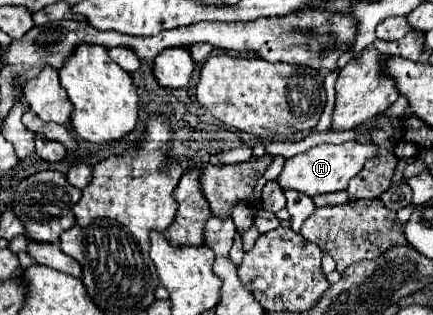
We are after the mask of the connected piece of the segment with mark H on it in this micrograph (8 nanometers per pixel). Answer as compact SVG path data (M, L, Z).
M348 140L342 144L320 144L302 154L296 154L294 158L288 158L282 174L278 176L278 184L282 188L300 190L306 196L318 196L318 194L346 190L348 182L360 172L360 168L364 168L366 160L372 160L376 154L378 154L378 144L374 144L374 142L362 144L358 140Z

